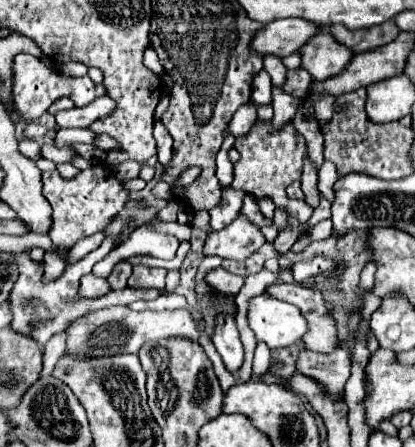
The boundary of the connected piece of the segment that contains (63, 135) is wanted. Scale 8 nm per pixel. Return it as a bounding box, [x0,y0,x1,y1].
[55,129,95,147]

